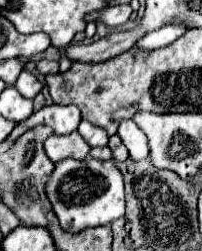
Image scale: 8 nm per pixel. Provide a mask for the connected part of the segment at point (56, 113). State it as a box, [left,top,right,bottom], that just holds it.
[30,104,80,134]

